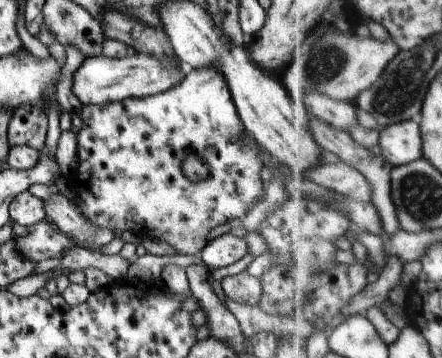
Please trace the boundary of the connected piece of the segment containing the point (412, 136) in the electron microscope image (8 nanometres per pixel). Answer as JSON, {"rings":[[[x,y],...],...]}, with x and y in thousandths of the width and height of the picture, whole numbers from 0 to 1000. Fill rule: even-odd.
{"rings":[[[948,332],[864,358],[857,402],[864,408],[869,439],[891,466],[932,455],[964,433],[962,383],[955,377]]]}

